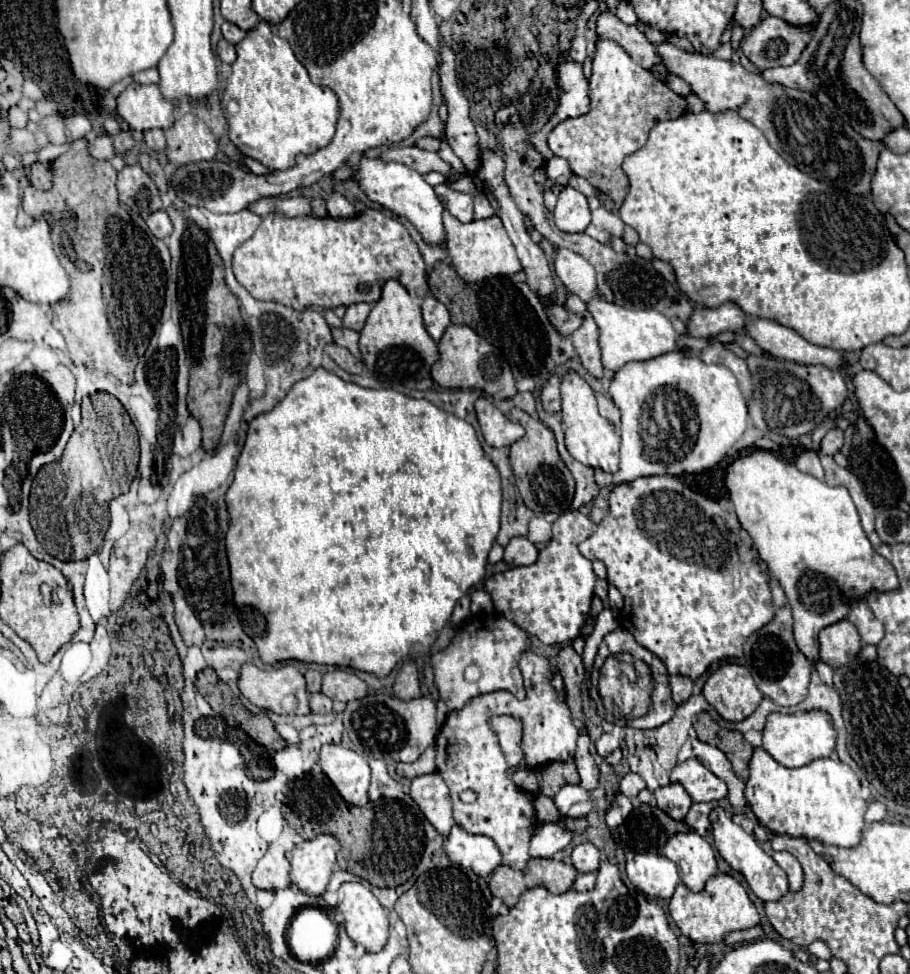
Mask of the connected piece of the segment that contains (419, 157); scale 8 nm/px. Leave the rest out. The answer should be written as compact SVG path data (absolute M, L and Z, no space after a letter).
M396 147L396 149L388 149L380 157L386 159L386 161L398 161L402 165L408 165L410 169L414 169L420 175L430 173L430 171L438 171L444 177L450 177L452 175L450 163L446 163L438 153L424 151L424 149L418 149L418 147Z

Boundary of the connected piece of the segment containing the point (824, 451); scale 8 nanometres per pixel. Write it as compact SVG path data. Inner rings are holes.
M832 429L832 431L828 431L824 437L822 437L822 441L820 441L820 455L834 455L836 451L840 451L840 447L842 447L842 443L844 443L844 431L842 429Z

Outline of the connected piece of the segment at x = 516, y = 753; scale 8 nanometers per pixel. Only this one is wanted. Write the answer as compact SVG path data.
M494 717L492 729L496 731L500 739L500 747L506 753L506 759L510 765L518 765L522 759L520 749L520 723L514 717Z

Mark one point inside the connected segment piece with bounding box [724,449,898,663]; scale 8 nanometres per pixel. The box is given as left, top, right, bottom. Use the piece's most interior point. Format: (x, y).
(808, 533)

